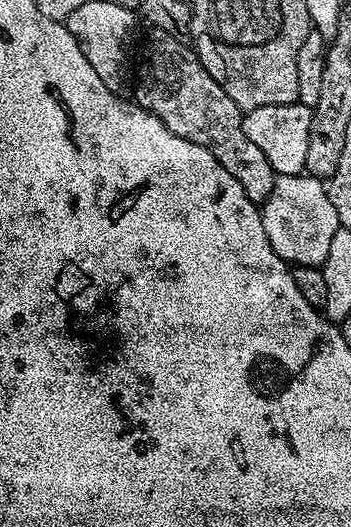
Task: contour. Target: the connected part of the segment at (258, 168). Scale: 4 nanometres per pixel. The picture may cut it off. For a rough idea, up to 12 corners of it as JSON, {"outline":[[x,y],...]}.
{"outline":[[157,29],[134,101],[266,202],[277,175],[244,111],[182,37]]}

